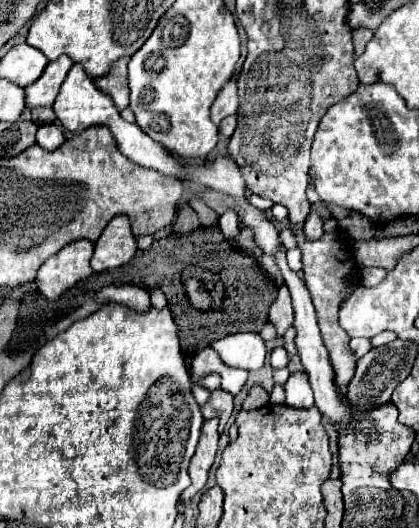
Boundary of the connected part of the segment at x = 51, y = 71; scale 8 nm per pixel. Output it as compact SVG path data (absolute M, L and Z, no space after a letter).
M60 55L56 61L50 61L46 71L42 73L42 77L24 89L26 105L28 107L52 107L52 103L60 91L60 85L64 83L72 65L74 65L74 61L68 59L68 55Z

